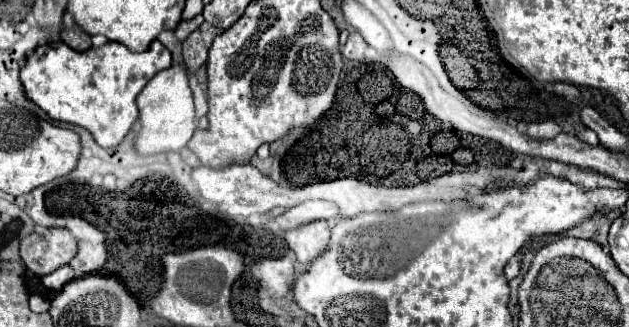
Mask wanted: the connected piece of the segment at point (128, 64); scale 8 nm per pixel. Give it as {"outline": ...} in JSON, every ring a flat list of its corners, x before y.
{"outline":[[57,41,37,47,27,57,27,63,21,67,21,83,25,87,27,97,33,103,37,103,43,111,47,111,51,119,81,125,95,137,95,141,101,147,115,147,125,139,125,135,131,131,133,123,139,117,135,99,141,93,141,89,153,75,169,67,171,67,171,53,159,41,153,41,147,53,131,53,119,43,105,43,101,47,91,47,79,53,69,45,65,45,63,41]]}

